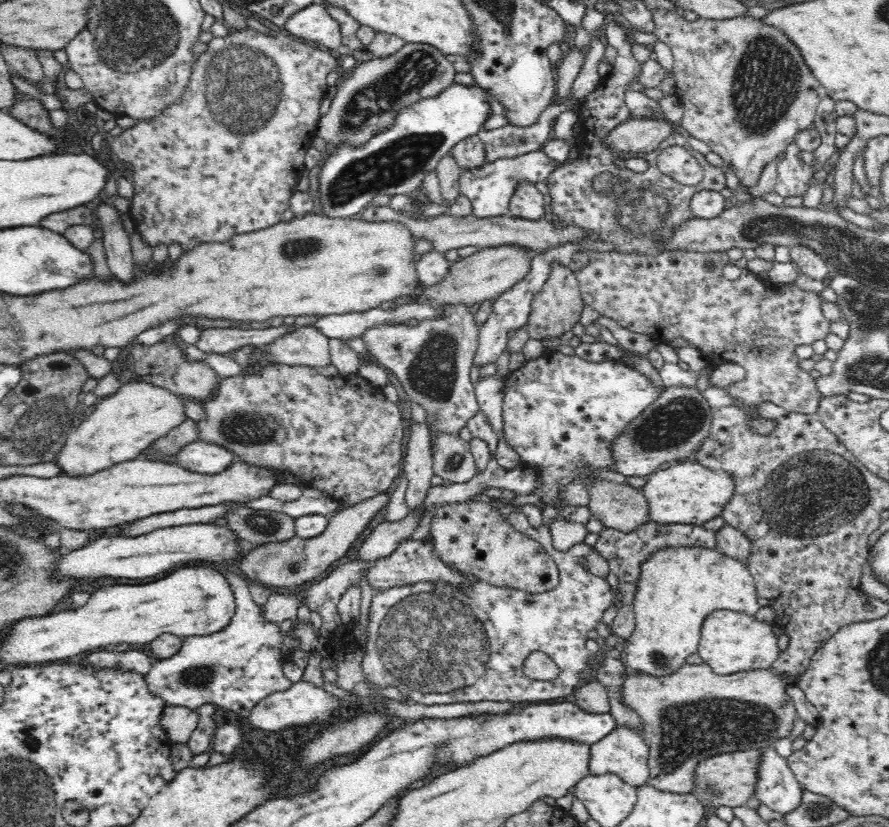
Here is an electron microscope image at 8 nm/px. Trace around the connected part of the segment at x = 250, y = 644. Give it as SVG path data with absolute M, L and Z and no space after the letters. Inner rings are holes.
M222 573L230 582L234 594L236 594L236 614L232 622L217 633L210 633L204 636L183 637L183 644L180 652L172 658L160 659L153 664L150 670L143 675L146 687L152 695L160 697L168 707L186 707L188 709L200 708L205 704L213 704L221 710L232 710L236 712L240 720L248 717L254 706L263 698L288 690L293 683L284 677L282 656L280 648L283 645L282 639L285 635L285 626L263 622L263 608L252 600L249 592L250 580L236 576L234 573Z

